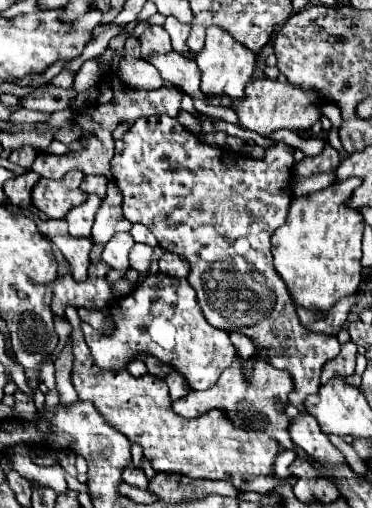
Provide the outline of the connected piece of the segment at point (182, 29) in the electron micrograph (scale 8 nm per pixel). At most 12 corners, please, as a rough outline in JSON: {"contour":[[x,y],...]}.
{"contour":[[167,17],[163,27],[171,35],[173,49],[191,55],[185,41],[191,25]]}

